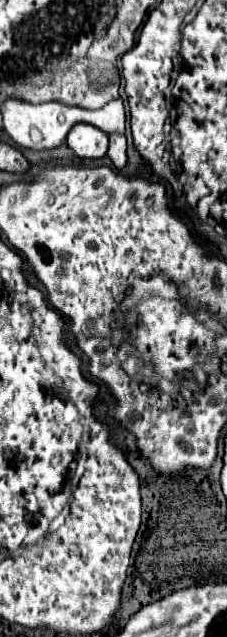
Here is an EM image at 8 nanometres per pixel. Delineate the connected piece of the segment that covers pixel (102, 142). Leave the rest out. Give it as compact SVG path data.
M80 123L74 127L74 131L70 131L66 145L80 159L102 159L108 151L108 135L102 135L102 131L94 131L94 127Z

